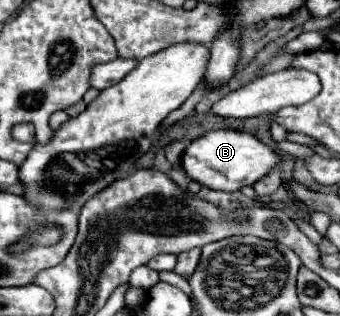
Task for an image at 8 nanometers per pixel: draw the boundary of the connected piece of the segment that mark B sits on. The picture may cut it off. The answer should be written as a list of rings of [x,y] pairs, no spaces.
[[[215,130],[193,140],[181,154],[179,166],[187,178],[199,182],[201,186],[207,186],[211,190],[235,192],[243,186],[255,184],[259,178],[269,174],[277,164],[279,164],[277,154],[271,152],[255,136],[235,130]]]

